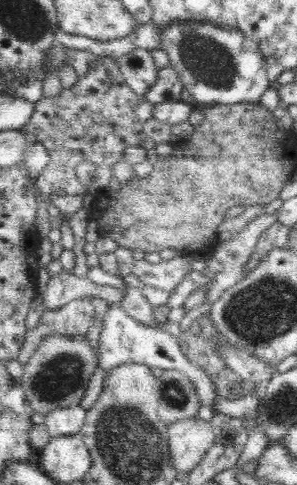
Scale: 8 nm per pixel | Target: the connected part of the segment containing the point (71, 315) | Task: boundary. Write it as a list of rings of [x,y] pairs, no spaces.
[[[91,297],[69,302],[57,311],[45,310],[38,326],[25,332],[25,344],[19,350],[16,360],[22,365],[27,364],[35,348],[43,339],[51,334],[61,336],[85,336],[94,324],[95,308]]]

